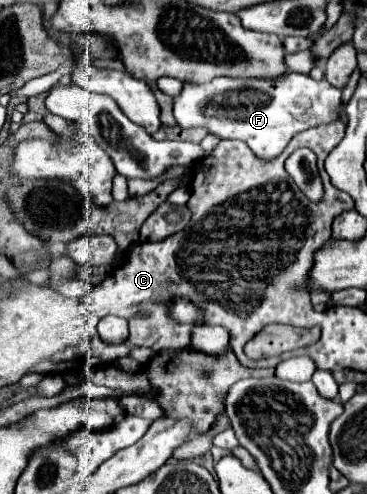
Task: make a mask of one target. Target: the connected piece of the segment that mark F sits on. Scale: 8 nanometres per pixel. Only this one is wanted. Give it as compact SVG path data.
M288 73L282 79L274 79L274 81L218 77L204 85L186 85L184 83L182 93L178 97L174 97L174 115L180 123L180 127L184 127L184 129L208 127L210 133L214 133L222 139L242 139L244 143L248 143L248 147L254 151L254 155L264 161L272 161L274 157L278 157L286 149L288 141L302 129L342 121L340 111L342 111L342 91L330 87L324 79L314 81L310 75L302 75L302 73Z

